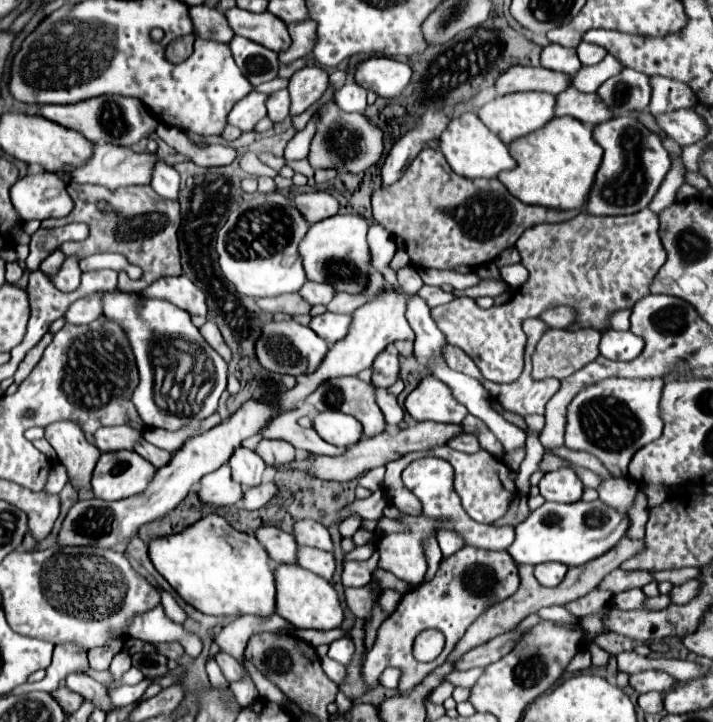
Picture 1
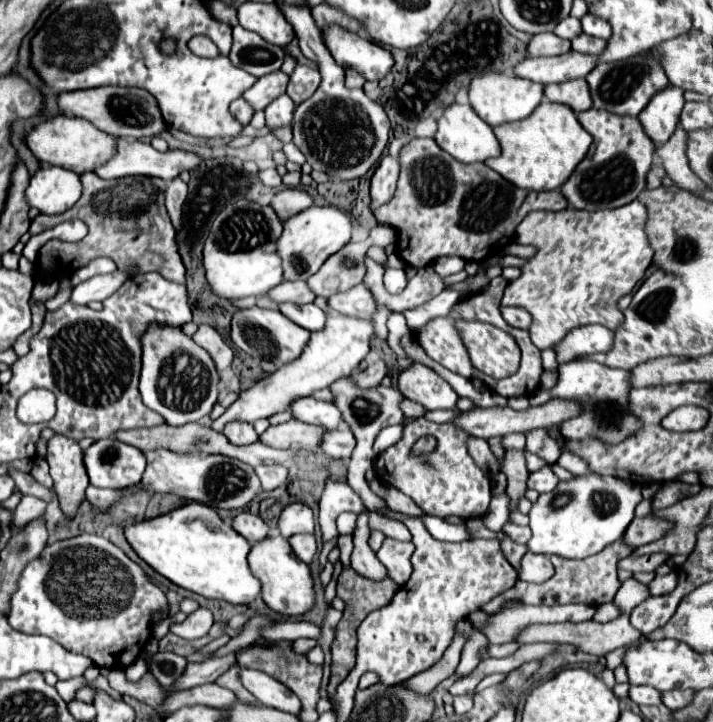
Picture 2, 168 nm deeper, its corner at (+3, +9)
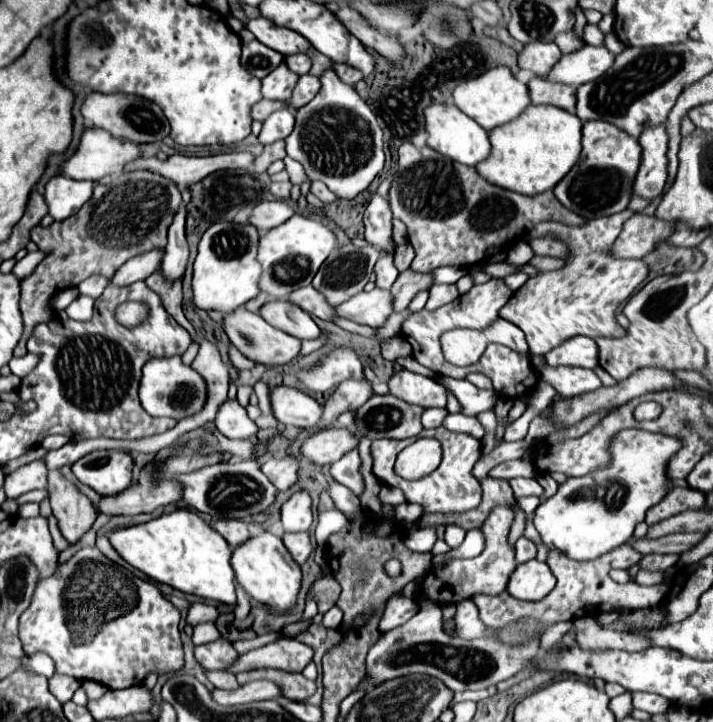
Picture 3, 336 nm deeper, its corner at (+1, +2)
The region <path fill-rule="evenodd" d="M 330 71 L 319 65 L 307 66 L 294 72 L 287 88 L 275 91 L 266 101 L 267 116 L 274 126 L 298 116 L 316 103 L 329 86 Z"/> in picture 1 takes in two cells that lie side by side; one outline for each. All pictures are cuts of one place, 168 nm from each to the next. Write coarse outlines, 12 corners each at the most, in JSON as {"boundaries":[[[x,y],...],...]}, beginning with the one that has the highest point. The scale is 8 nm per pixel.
{"boundaries":[[[319,65],[294,72],[287,88],[289,116],[316,103],[329,86]],[[288,88],[269,95],[265,105],[274,126],[290,119]]]}

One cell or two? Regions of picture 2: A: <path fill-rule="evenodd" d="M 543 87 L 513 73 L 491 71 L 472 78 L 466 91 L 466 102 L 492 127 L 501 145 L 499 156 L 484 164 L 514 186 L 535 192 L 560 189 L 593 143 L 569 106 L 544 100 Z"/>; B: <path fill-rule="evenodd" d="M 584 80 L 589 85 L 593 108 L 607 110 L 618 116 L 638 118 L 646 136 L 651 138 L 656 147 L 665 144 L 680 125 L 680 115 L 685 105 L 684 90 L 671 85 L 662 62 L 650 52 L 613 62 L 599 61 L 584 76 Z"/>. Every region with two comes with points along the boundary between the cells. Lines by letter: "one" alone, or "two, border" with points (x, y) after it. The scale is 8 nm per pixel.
A: two, border (543, 98), (525, 117), (514, 121), (504, 121), (492, 127)
B: two, border (670, 85), (661, 89), (635, 116)

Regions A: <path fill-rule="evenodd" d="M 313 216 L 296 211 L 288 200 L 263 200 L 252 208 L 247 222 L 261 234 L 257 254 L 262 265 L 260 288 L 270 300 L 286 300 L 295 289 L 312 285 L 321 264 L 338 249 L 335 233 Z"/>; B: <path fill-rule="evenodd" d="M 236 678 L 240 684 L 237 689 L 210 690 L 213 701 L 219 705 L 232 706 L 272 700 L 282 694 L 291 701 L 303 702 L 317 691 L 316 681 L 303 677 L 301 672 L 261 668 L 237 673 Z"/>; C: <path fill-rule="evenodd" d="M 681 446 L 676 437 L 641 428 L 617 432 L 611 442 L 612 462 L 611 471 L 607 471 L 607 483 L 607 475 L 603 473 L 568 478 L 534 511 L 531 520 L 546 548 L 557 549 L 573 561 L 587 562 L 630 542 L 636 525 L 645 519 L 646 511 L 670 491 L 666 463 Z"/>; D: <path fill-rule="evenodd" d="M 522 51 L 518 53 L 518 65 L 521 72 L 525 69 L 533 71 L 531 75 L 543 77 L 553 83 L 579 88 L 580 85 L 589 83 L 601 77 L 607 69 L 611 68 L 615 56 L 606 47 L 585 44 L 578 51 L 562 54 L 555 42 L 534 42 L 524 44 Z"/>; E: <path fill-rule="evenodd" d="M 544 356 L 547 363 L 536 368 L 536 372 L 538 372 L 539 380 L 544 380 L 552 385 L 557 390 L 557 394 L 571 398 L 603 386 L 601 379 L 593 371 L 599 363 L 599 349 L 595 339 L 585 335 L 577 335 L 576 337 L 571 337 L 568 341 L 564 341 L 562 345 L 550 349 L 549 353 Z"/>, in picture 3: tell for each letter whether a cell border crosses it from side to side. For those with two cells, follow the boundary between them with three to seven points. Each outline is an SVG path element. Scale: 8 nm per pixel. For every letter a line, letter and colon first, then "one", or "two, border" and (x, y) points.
A: two, border (297, 211), (279, 224), (261, 235)
B: two, border (240, 685), (251, 680), (265, 679), (270, 680), (282, 693)
C: one
D: two, border (562, 54), (552, 66), (544, 78)
E: two, border (546, 364), (554, 367), (575, 365), (592, 369)

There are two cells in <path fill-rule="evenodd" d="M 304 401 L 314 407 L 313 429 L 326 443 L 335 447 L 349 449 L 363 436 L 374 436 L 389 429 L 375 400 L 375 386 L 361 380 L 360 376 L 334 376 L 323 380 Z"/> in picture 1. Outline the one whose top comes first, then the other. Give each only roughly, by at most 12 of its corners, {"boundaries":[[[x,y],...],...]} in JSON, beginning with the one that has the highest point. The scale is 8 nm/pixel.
{"boundaries":[[[360,376],[323,380],[304,401],[315,413],[355,417],[363,436],[389,429],[375,386]],[[347,413],[312,415],[326,443],[349,449],[363,439],[363,427]]]}

